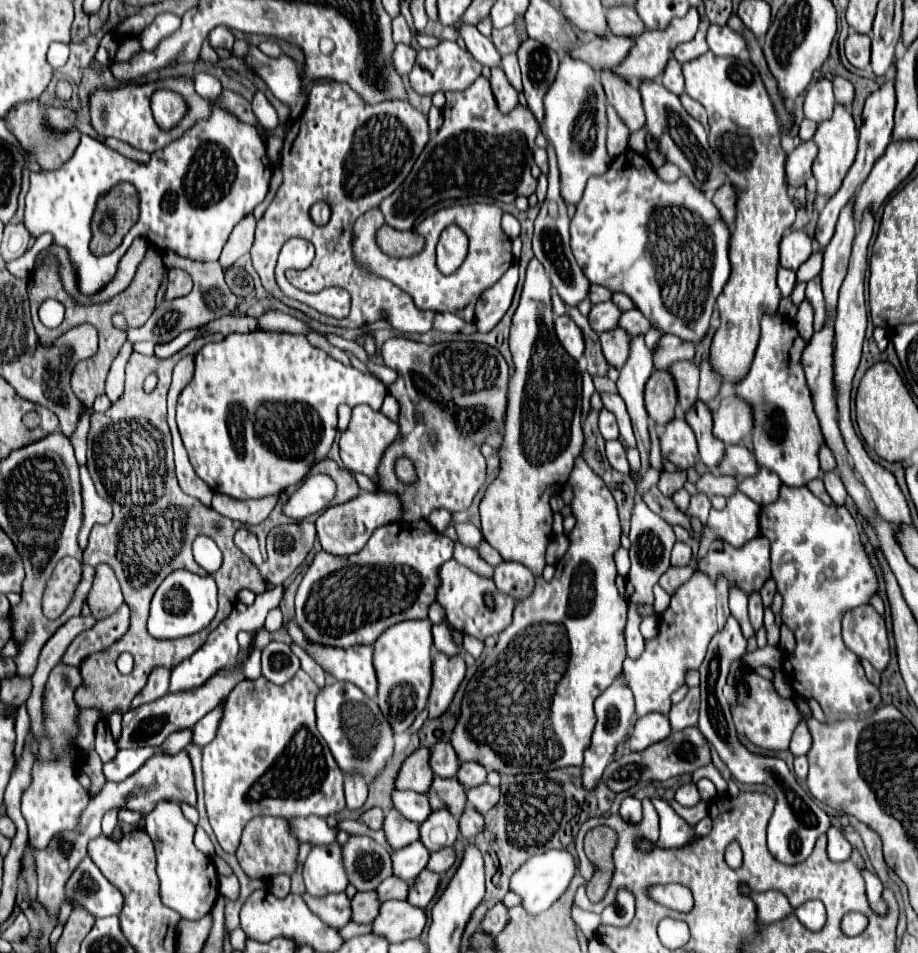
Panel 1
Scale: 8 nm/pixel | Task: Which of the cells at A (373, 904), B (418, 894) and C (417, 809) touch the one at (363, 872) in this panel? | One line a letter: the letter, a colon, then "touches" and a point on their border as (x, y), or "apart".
A: touches (366, 891)
B: apart
C: apart

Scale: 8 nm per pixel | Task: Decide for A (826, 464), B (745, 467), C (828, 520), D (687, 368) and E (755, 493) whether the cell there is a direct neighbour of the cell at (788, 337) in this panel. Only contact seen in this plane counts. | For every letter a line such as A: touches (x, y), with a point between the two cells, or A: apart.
A: touches (818, 458)
B: touches (756, 459)
C: touches (794, 486)
D: apart
E: touches (774, 472)

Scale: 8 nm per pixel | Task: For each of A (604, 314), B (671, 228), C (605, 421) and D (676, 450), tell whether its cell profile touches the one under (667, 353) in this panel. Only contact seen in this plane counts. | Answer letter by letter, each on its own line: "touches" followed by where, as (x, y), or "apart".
A: apart
B: touches (680, 337)
C: apart
D: apart

